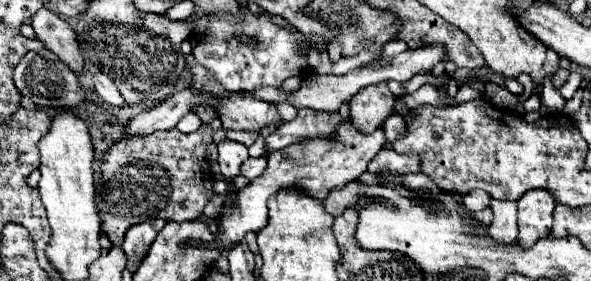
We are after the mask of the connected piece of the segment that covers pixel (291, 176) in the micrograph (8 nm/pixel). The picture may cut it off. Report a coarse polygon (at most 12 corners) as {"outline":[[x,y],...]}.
{"outline":[[379,127],[269,153],[261,177],[227,197],[217,249],[267,225],[269,195],[297,185],[325,201],[385,147]]}

